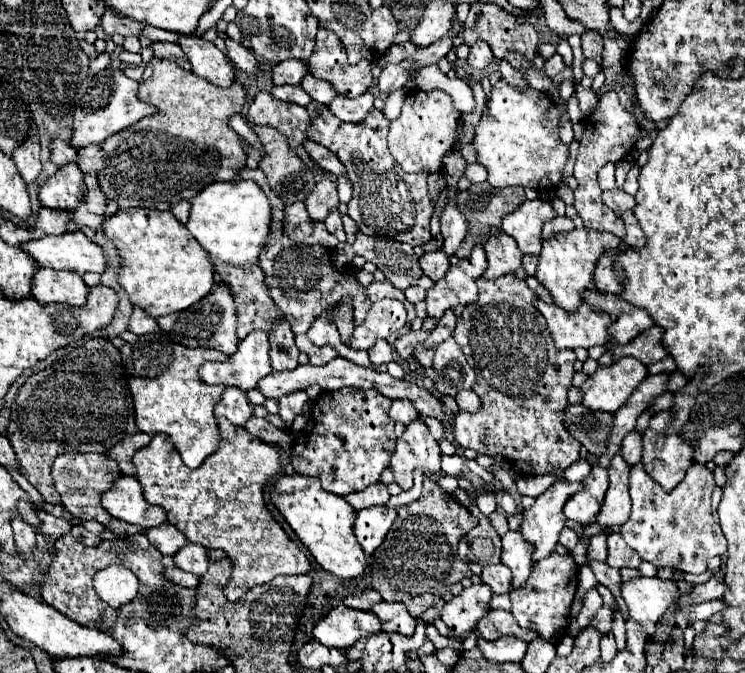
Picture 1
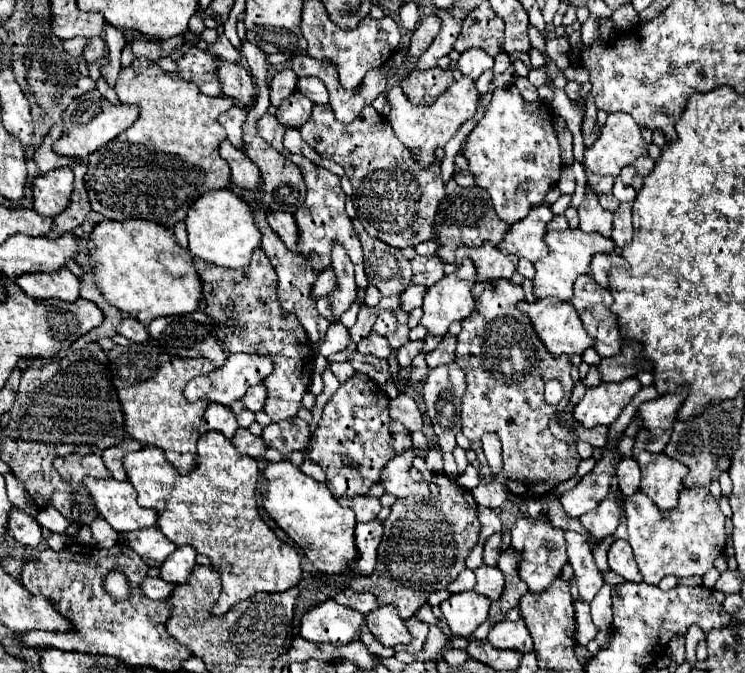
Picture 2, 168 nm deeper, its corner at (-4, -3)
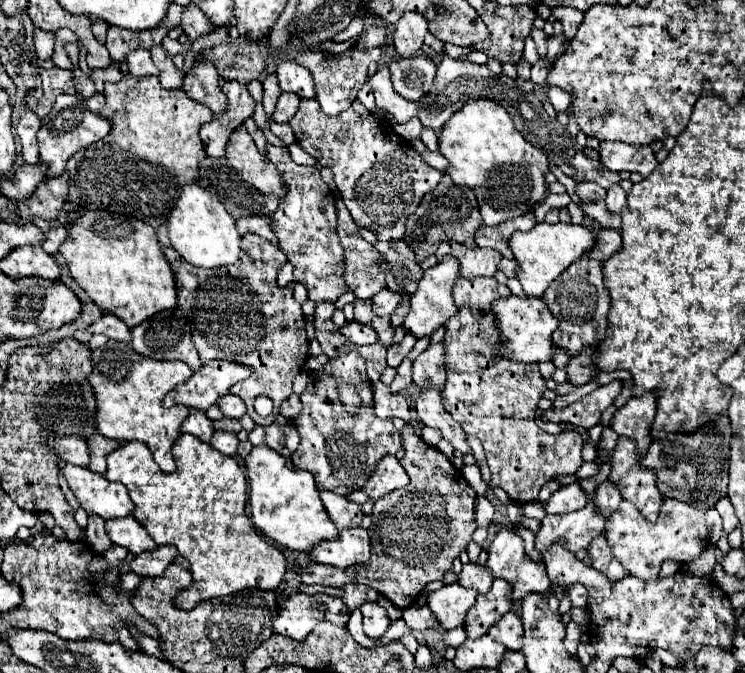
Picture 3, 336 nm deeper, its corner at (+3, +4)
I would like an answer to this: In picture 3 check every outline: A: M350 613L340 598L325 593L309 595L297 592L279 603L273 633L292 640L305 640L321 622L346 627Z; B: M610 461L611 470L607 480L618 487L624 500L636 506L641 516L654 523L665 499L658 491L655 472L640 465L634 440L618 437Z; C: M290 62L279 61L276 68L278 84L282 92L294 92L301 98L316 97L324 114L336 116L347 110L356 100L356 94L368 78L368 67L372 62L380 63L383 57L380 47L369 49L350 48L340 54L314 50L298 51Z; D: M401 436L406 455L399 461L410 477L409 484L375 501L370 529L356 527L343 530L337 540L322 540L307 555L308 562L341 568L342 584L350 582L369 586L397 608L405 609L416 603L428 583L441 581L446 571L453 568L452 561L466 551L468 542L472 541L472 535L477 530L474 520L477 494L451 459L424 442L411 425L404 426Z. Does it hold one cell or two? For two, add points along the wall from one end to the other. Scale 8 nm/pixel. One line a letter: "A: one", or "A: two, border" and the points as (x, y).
A: one
B: one
C: two, border (293, 58), (298, 64), (305, 67), (312, 76), (316, 96)
D: two, border (367, 530), (367, 534), (370, 537), (370, 557), (364, 563), (341, 569)

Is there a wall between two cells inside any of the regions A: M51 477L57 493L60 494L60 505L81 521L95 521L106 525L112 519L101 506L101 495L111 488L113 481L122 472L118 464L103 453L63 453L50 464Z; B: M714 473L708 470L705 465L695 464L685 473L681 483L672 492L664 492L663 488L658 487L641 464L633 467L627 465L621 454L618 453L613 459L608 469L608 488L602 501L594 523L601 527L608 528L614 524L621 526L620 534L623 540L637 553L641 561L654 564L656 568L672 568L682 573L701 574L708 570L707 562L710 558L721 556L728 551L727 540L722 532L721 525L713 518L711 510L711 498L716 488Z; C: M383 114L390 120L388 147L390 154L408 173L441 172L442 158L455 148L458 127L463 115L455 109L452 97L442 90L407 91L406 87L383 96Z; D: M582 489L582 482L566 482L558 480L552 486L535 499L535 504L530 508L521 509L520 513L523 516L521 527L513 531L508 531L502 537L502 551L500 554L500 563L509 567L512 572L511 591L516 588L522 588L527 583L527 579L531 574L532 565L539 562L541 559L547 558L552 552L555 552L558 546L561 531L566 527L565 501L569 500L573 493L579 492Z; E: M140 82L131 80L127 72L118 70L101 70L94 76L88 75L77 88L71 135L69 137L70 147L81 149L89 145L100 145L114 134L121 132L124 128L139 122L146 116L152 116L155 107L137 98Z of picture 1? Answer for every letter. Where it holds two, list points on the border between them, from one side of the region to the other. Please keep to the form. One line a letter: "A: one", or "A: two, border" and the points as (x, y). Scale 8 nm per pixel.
A: one
B: two, border (631, 467), (628, 473), (628, 493), (631, 506), (628, 518), (620, 525)
C: two, border (408, 91), (400, 108), (400, 114), (390, 121)
D: two, border (518, 529), (520, 534), (533, 546), (531, 557), (533, 564)
E: one

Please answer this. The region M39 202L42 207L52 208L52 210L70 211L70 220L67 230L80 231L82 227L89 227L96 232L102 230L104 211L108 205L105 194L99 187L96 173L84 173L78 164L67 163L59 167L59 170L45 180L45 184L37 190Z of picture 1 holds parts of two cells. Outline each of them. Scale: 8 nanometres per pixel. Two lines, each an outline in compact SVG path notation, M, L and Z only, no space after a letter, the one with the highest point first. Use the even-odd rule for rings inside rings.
M67 163L45 180L37 190L42 207L71 211L85 198L84 172L78 164Z
M84 173L86 187L85 198L77 208L70 211L70 220L67 230L80 231L82 227L89 227L96 232L102 230L104 211L108 205L105 194L99 187L96 173Z

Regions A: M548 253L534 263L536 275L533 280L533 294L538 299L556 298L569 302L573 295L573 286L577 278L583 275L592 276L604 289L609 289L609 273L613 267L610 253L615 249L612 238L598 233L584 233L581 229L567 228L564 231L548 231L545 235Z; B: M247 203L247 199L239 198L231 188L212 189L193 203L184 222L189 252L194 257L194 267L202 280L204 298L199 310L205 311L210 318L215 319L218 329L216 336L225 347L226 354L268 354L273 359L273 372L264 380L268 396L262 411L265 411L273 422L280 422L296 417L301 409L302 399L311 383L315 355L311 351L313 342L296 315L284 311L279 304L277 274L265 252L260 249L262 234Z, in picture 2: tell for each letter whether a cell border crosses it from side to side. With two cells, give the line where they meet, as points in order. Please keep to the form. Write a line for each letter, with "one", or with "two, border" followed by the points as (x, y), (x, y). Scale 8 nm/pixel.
A: two, border (609, 254), (597, 252), (590, 261), (589, 274)
B: two, border (259, 248), (252, 253), (248, 263), (239, 269), (215, 265), (201, 257), (194, 258)

